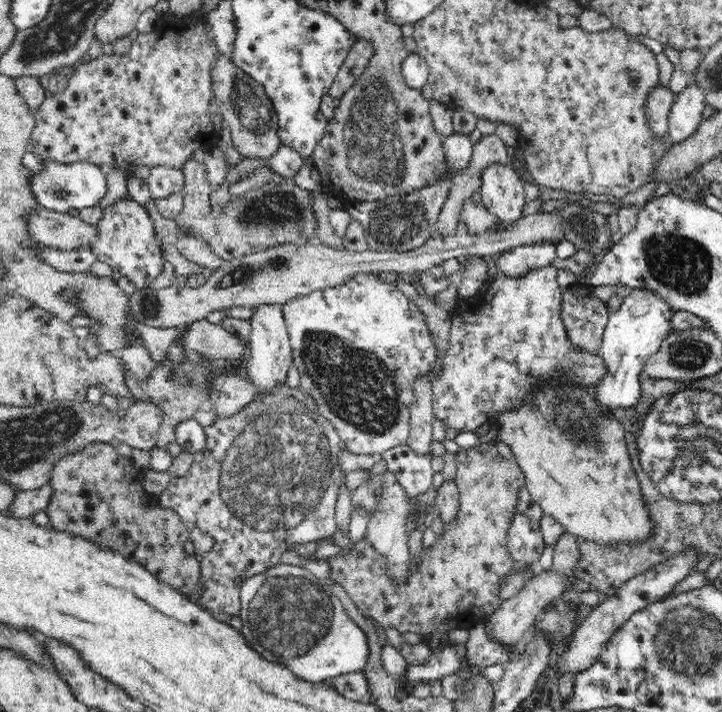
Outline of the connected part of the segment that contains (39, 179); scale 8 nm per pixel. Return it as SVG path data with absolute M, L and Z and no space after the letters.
M53 160L42 161L42 169L38 173L32 172L31 188L34 189L39 206L44 208L74 213L82 208L96 206L106 196L106 170L96 164L79 163L60 164Z

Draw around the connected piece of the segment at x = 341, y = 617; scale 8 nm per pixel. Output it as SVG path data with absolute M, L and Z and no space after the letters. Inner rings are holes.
M280 562L276 567L245 580L239 596L241 610L238 615L243 624L241 632L248 644L269 661L286 665L298 679L319 683L365 668L369 656L366 634L344 611L340 599L333 594L327 582L318 579L309 570Z

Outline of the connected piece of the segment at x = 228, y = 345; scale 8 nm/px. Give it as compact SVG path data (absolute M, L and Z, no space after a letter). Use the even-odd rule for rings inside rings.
M206 319L187 325L180 335L183 348L196 350L210 359L236 360L242 357L246 347L236 335Z

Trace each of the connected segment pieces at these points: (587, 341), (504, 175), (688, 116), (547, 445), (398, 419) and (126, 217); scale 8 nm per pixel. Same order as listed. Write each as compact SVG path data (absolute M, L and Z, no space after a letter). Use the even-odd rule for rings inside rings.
M576 282L564 290L561 311L563 324L572 343L580 347L582 351L598 354L609 316L610 312L607 310L607 304L595 296L593 288L588 284Z
M489 164L480 180L478 193L481 201L498 222L512 224L523 217L526 204L524 183L510 164Z
M690 81L686 88L674 96L668 115L668 139L671 143L679 143L691 137L699 124L704 120L704 94L700 87L693 86Z
M594 386L588 387L544 387L534 400L528 402L526 406L515 408L514 411L508 411L494 423L498 431L498 438L510 447L515 456L518 467L524 473L525 486L530 491L534 502L538 503L543 510L543 514L553 516L564 529L578 538L591 540L596 544L606 545L610 543L646 543L648 539L655 535L654 517L651 516L651 509L643 501L643 493L640 492L640 481L633 469L632 457L629 456L627 442L625 441L625 430L623 424L619 421L619 415L601 414L601 408L597 406L594 400Z
M360 273L342 285L316 290L290 299L282 305L293 363L300 373L300 385L313 399L317 411L327 418L353 454L375 457L395 447L406 446L410 434L410 406L419 377L431 376L438 349L422 310L402 293L385 274Z
M132 198L110 204L103 210L96 229L98 239L88 248L96 254L98 261L108 264L133 283L138 290L148 287L162 273L166 259L162 255L162 245L155 237L152 219L144 205L140 205Z

